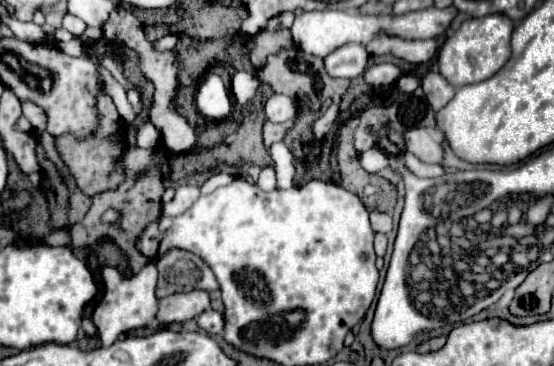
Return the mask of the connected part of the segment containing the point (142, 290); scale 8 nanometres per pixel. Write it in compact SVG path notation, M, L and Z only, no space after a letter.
M149 263L149 267L143 267L137 275L133 275L131 279L125 279L115 267L105 267L103 281L105 281L105 295L93 311L93 323L101 333L99 339L103 347L111 347L121 333L127 333L137 327L145 327L155 321L157 303L159 303L155 297L157 269L155 269L155 263Z

